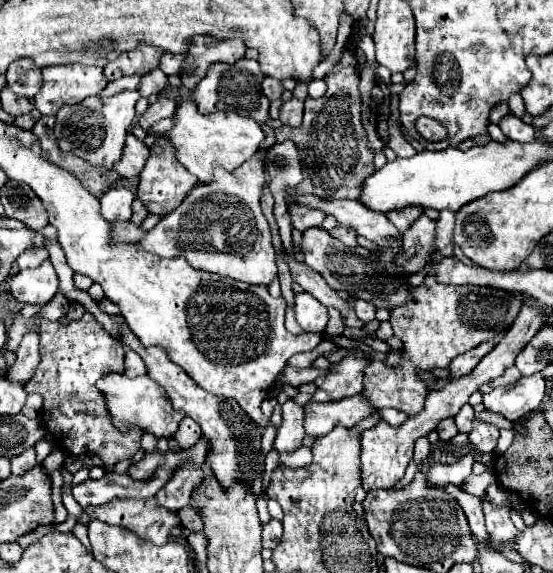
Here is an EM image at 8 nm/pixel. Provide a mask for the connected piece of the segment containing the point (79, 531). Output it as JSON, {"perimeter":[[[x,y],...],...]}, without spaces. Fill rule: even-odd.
{"perimeter":[[[80,521],[77,522],[77,525],[73,528],[72,533],[80,540],[83,546],[87,549],[89,553],[92,552],[92,547],[88,538],[87,526],[82,525]]]}

